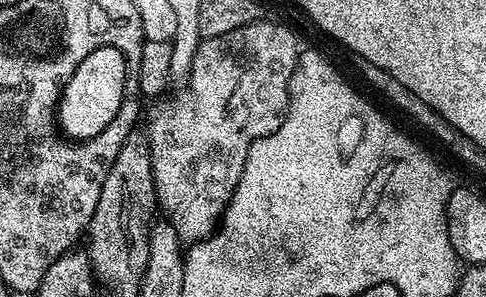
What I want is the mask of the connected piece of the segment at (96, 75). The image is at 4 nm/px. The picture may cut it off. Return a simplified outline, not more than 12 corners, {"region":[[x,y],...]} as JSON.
{"region":[[105,44],[62,87],[56,123],[71,141],[116,118],[126,59]]}

